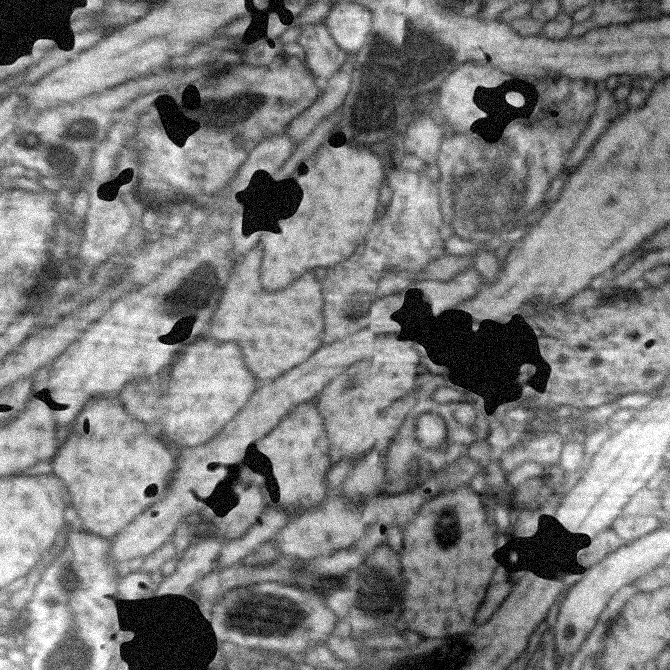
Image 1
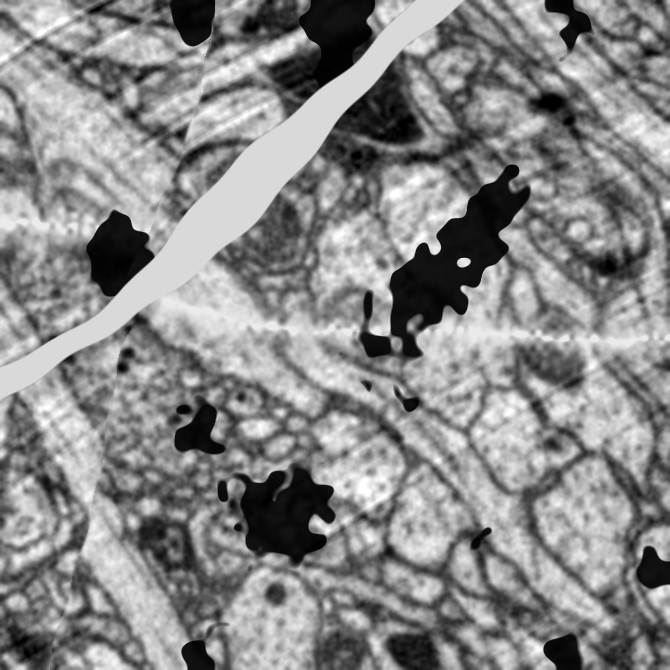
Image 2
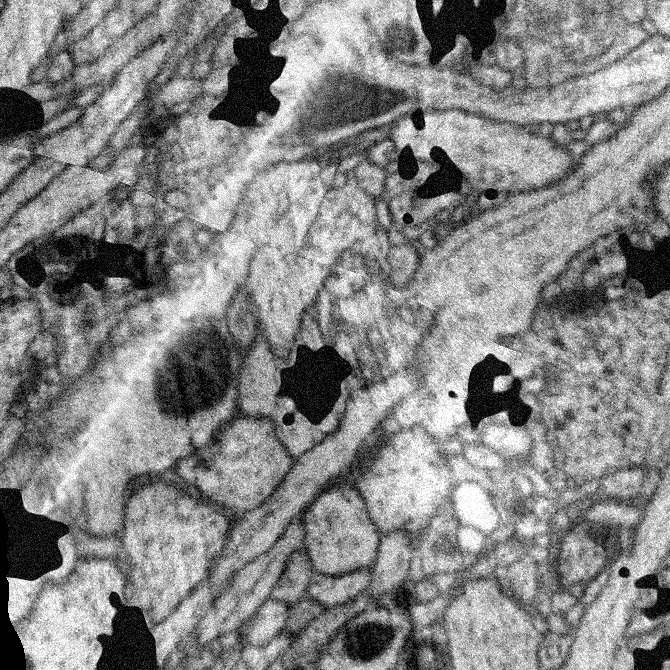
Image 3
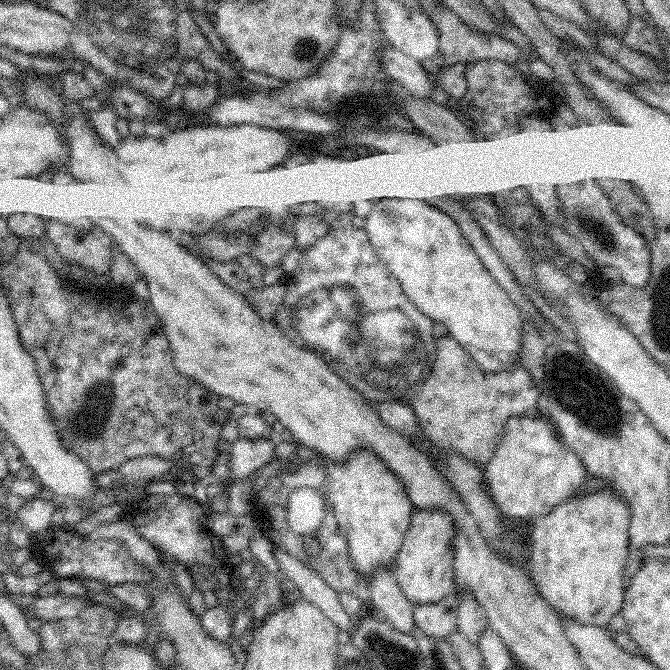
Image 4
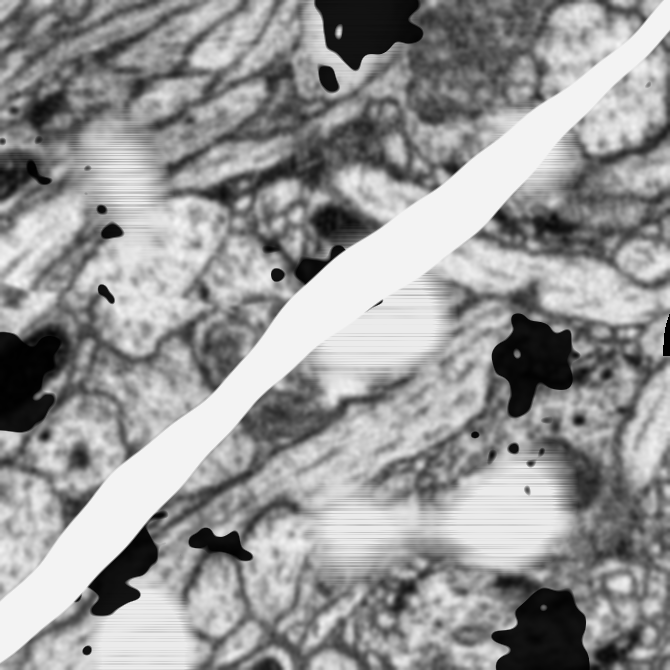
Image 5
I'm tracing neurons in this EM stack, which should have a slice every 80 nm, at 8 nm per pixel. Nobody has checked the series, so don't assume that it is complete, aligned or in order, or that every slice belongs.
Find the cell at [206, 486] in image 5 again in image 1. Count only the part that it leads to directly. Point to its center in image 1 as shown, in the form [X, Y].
[279, 327]

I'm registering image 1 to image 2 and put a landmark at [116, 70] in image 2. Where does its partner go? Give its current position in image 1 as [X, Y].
[618, 92]

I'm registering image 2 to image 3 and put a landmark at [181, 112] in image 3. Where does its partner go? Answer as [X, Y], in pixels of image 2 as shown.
[525, 90]

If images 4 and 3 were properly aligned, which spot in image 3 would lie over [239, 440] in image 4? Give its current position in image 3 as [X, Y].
[530, 433]

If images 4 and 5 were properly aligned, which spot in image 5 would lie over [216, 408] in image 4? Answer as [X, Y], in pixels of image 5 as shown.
[441, 454]

